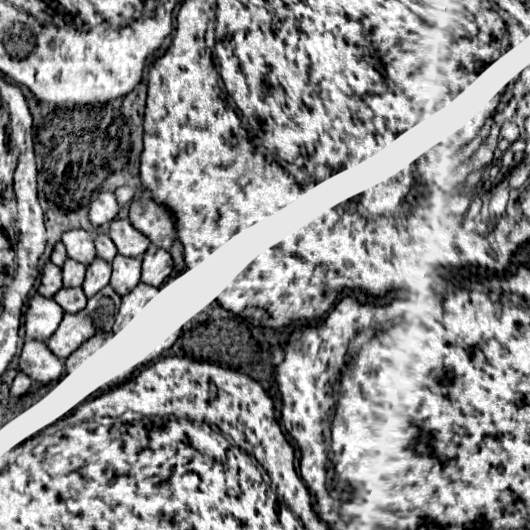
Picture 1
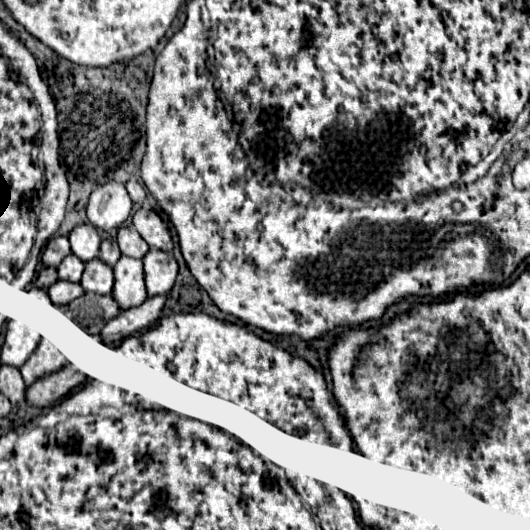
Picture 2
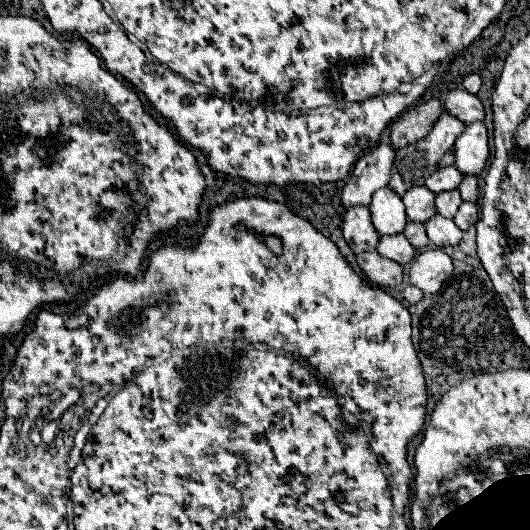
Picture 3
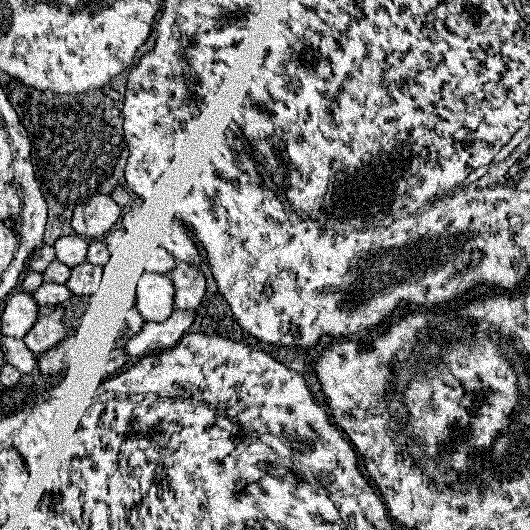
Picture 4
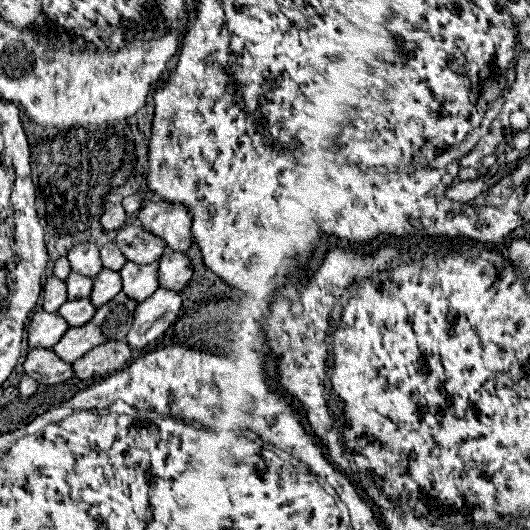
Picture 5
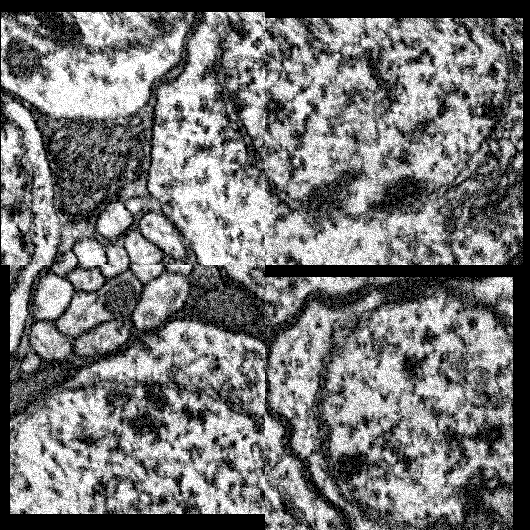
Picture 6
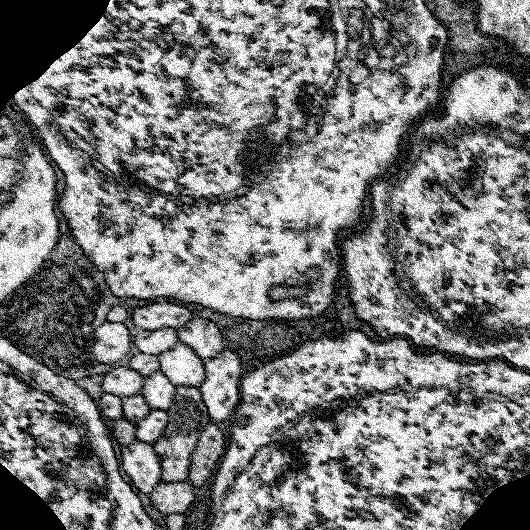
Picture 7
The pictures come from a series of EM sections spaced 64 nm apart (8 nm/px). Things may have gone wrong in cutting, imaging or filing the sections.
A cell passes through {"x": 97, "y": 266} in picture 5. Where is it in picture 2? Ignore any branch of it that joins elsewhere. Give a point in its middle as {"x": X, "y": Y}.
{"x": 85, "y": 241}

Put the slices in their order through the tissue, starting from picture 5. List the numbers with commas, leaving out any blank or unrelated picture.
5, 1, 6, 7, 3, 4, 2

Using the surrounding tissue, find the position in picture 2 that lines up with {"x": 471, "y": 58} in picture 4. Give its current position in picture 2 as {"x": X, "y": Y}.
{"x": 467, "y": 27}

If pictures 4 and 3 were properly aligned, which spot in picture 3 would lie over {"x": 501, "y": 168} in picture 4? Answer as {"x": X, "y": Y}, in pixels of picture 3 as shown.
{"x": 74, "y": 417}

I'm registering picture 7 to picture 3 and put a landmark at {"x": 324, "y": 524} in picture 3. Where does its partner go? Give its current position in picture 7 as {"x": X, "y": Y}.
{"x": 86, "y": 75}

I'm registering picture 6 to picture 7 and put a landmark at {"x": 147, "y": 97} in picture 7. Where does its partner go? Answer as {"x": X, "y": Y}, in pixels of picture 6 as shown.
{"x": 307, "y": 72}

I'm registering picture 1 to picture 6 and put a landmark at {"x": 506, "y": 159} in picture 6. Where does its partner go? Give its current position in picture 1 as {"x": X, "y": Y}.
{"x": 511, "y": 143}

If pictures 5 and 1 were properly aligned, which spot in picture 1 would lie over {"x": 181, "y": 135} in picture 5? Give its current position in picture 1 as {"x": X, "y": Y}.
{"x": 176, "y": 123}

